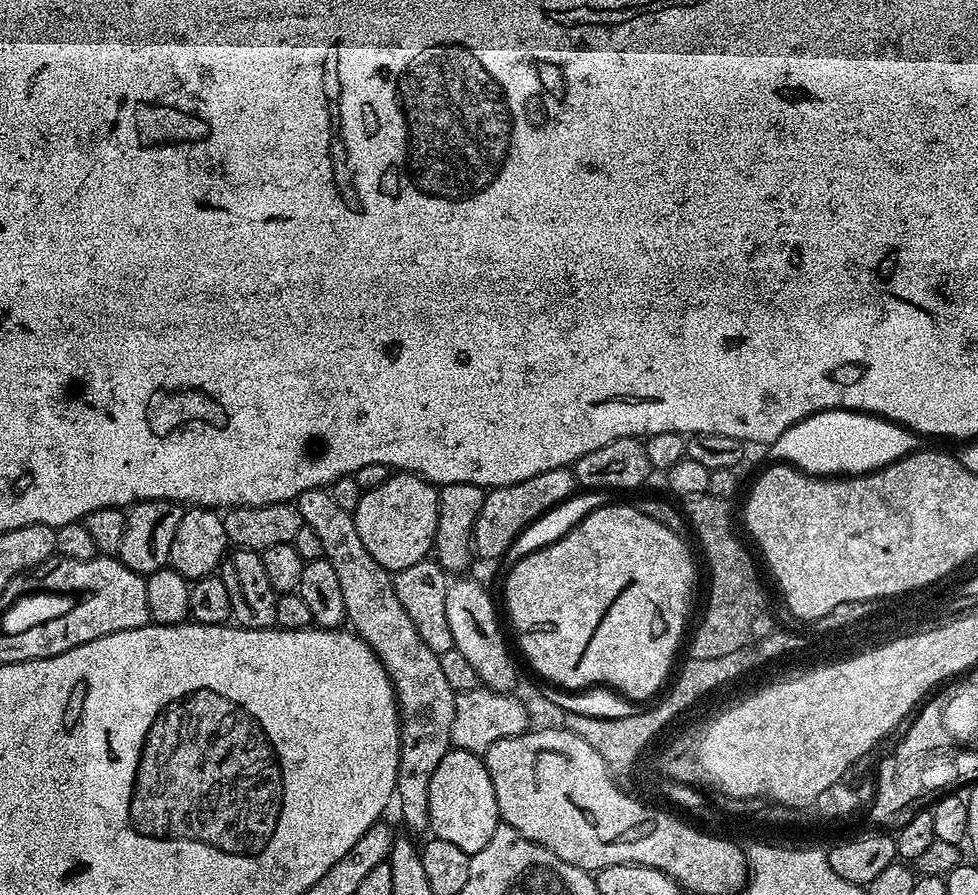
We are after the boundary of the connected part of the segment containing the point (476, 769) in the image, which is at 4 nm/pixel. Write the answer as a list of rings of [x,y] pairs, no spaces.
[[[449,747],[448,753],[438,762],[430,778],[428,794],[428,822],[433,832],[439,839],[454,842],[458,850],[469,854],[482,850],[490,838],[494,838],[496,827],[502,823],[498,810],[498,798],[494,794],[494,782],[490,782],[490,774],[486,770],[483,759],[477,753],[468,751],[467,748]]]

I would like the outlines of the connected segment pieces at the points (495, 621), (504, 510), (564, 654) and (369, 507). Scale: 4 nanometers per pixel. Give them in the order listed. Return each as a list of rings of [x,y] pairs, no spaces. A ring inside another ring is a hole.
[[[456,578],[451,581],[448,585],[448,593],[446,594],[446,622],[450,622],[450,634],[452,635],[452,642],[454,647],[461,653],[463,656],[470,661],[470,666],[474,666],[474,670],[478,674],[480,679],[480,684],[483,687],[490,688],[494,692],[503,692],[505,694],[511,693],[513,689],[517,687],[518,676],[516,676],[516,664],[512,661],[512,656],[508,653],[508,644],[504,641],[504,636],[500,633],[500,620],[496,617],[496,604],[492,601],[492,596],[479,584],[476,580],[460,580],[464,578]]]
[[[571,467],[546,470],[542,474],[534,474],[534,478],[526,478],[517,484],[507,484],[501,488],[493,488],[482,502],[482,510],[476,519],[474,533],[474,552],[484,560],[496,560],[503,552],[507,553],[516,540],[518,533],[537,520],[543,512],[549,512],[554,505],[560,504],[573,495],[578,488],[578,477]]]
[[[608,502],[603,508],[596,508],[589,516],[582,518],[582,522],[575,524],[565,536],[558,538],[554,543],[531,552],[529,556],[519,557],[504,580],[504,600],[508,603],[508,616],[516,627],[516,636],[520,639],[520,648],[524,651],[525,658],[548,679],[548,682],[561,689],[585,690],[603,686],[623,694],[632,702],[648,699],[651,701],[665,687],[677,663],[676,651],[679,650],[680,639],[684,636],[684,623],[688,620],[688,603],[692,600],[692,587],[696,584],[696,564],[692,561],[692,552],[684,545],[682,537],[684,536],[679,531],[647,517],[632,504],[630,506]]]
[[[401,471],[399,474],[392,474],[381,485],[374,486],[368,491],[361,491],[360,501],[352,516],[358,535],[362,538],[362,543],[369,551],[370,557],[390,573],[395,574],[406,566],[414,566],[414,562],[425,559],[433,551],[439,505],[440,493],[429,481],[411,472]]]

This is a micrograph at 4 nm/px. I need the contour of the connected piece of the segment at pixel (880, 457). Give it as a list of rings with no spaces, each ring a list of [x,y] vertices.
[[[851,409],[816,412],[800,420],[769,445],[772,460],[791,464],[809,475],[849,476],[876,471],[917,449],[917,435],[895,421]]]

